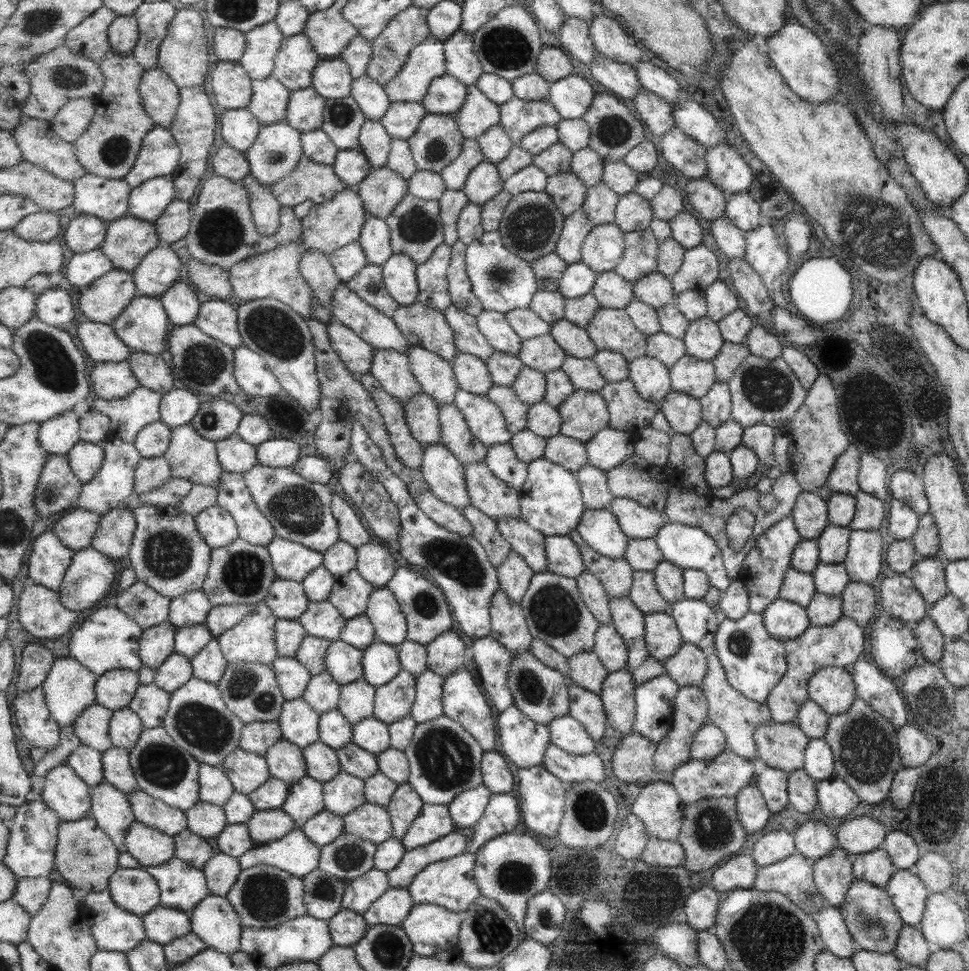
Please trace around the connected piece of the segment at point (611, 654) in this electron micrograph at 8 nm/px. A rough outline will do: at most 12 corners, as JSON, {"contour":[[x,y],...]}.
{"contour":[[613,624],[600,626],[594,651],[610,672],[628,666],[628,645]]}

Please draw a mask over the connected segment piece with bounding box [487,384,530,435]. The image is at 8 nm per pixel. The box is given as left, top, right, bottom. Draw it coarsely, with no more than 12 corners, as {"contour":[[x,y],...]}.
{"contour":[[513,387],[487,395],[504,412],[513,435],[528,429],[530,405]]}

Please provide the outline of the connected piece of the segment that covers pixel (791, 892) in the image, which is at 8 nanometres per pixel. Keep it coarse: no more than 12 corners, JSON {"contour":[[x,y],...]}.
{"contour":[[797,852],[757,867],[751,888],[780,892],[809,916],[828,906]]}

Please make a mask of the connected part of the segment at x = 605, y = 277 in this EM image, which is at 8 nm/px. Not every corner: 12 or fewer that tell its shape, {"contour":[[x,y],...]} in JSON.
{"contour":[[614,270],[598,275],[592,293],[605,308],[625,309],[634,283]]}

